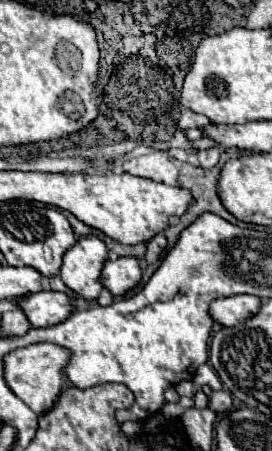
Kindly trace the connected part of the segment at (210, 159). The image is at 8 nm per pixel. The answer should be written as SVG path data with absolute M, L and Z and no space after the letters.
M212 147L212 149L206 149L206 151L198 151L196 155L198 155L198 161L200 161L200 167L214 167L218 163L220 149Z

